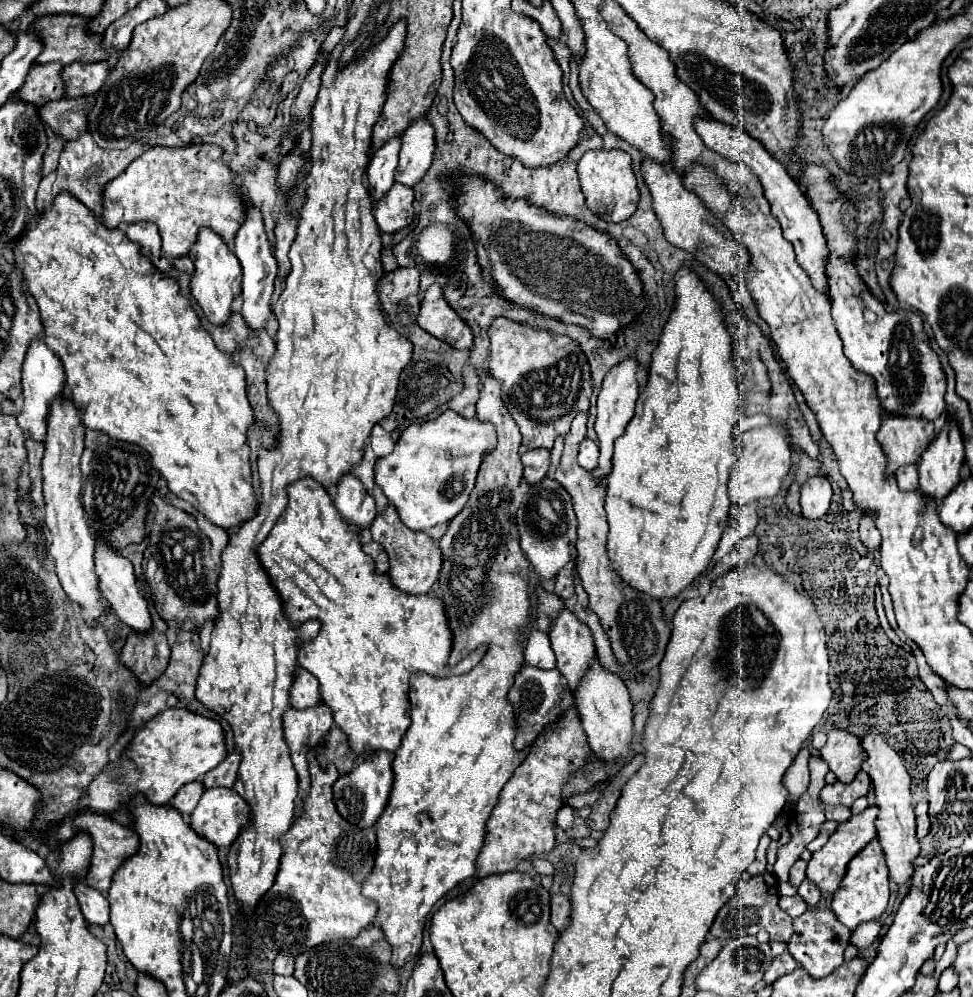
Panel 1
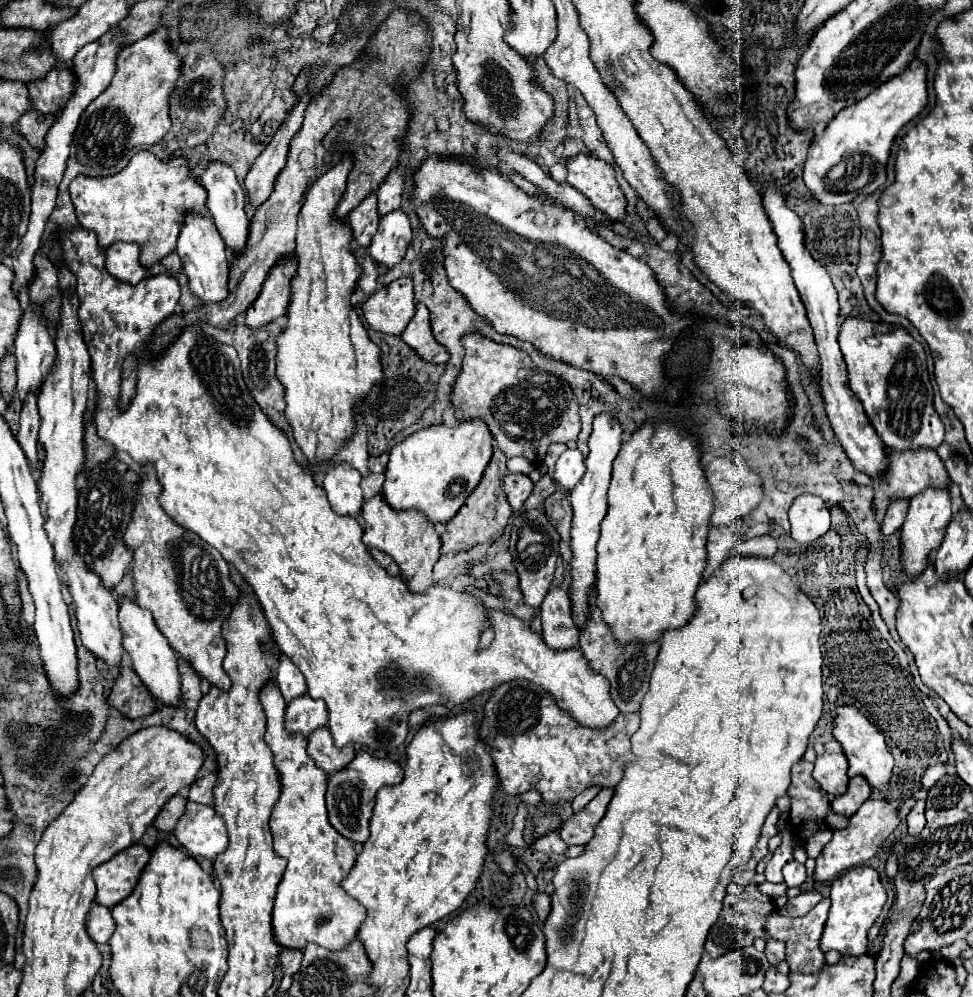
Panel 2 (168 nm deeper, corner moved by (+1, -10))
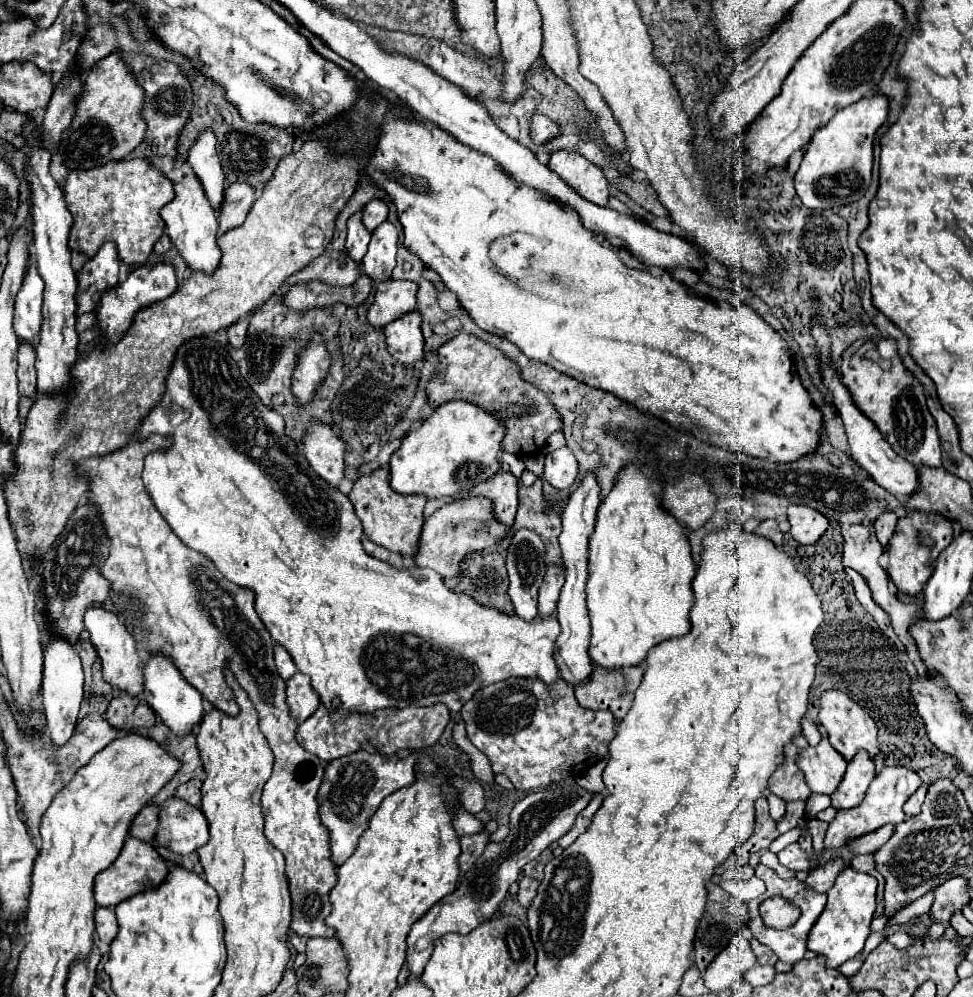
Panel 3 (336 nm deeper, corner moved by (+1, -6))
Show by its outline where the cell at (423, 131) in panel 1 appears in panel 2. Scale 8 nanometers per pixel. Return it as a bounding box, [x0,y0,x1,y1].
[377,166,407,216]

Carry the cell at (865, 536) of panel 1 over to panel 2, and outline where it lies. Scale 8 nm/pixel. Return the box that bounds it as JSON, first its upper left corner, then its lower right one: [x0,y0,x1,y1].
[873,448,949,524]

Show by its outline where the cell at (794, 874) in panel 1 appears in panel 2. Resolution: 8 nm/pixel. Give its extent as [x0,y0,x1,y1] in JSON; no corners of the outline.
[783,860,807,886]

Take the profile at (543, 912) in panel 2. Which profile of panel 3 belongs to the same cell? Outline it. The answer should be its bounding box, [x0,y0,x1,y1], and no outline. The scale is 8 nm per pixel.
[517,878,539,908]

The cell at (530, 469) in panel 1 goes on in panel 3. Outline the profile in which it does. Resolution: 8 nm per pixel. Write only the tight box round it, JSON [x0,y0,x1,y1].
[457,472,517,528]

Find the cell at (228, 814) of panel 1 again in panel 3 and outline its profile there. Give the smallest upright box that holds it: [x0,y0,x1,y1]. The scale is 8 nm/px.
[155,798,209,854]

